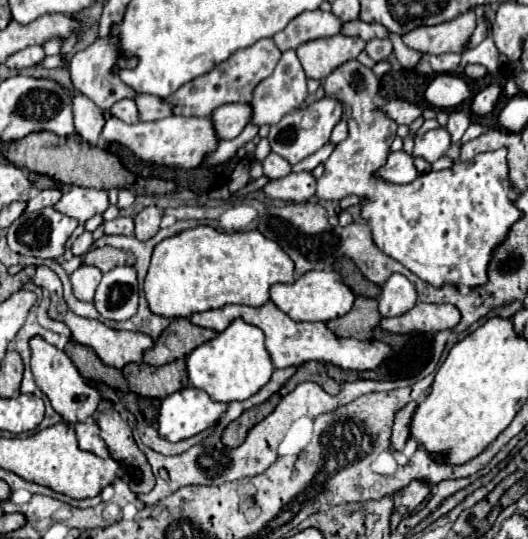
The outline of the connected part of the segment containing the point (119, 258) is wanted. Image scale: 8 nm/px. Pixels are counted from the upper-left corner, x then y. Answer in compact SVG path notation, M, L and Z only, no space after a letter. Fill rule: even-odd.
M112 246L104 248L92 248L84 254L84 264L96 266L102 272L112 270L114 266L134 266L134 254L126 250L118 250Z

